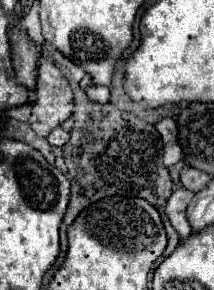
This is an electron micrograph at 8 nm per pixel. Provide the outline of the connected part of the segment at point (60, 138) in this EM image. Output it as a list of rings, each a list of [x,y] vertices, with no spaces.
[[[56,127],[56,129],[48,135],[48,143],[50,143],[52,147],[62,147],[62,145],[68,143],[68,139],[70,139],[70,135],[68,135],[68,131],[64,131],[62,127]]]

